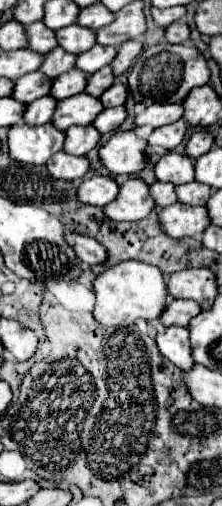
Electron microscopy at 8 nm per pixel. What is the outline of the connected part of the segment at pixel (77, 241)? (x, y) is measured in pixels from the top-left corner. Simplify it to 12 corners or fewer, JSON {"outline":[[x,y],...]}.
{"outline":[[67,235],[87,265],[105,263],[105,247],[85,235]]}

